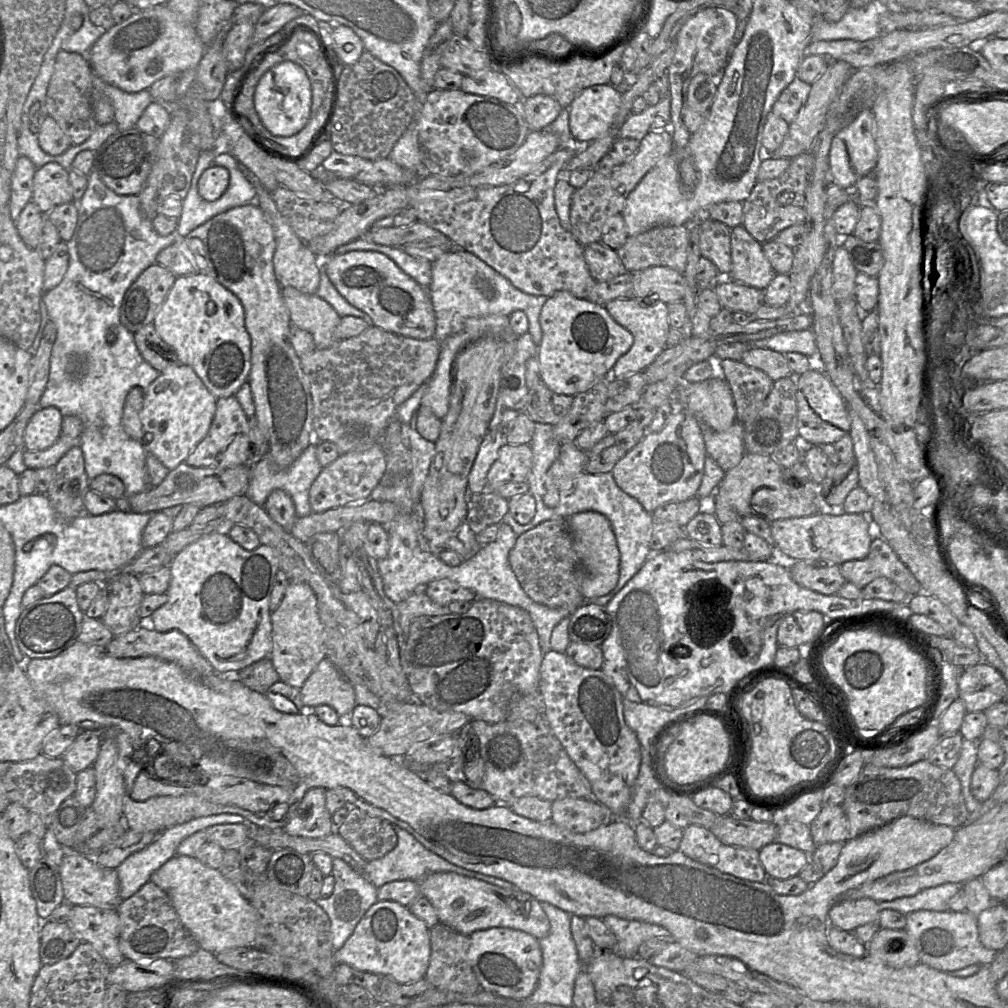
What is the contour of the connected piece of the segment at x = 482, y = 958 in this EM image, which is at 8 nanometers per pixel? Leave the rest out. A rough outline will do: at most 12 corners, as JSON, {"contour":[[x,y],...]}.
{"contour":[[507,927],[469,935],[468,960],[482,990],[525,1000],[542,951]]}

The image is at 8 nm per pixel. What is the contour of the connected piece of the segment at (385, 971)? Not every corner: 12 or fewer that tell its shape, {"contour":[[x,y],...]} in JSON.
{"contour":[[378,900],[335,964],[400,984],[425,977],[429,930],[409,907]]}

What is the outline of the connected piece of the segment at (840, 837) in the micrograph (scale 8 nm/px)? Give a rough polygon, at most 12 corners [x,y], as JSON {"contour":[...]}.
{"contour":[[824,805],[809,825],[814,843],[845,843],[841,805]]}

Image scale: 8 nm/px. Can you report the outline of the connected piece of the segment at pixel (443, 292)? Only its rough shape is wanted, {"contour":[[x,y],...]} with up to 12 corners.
{"contour":[[446,251],[428,288],[441,343],[468,319],[523,311],[539,346],[548,297],[474,254]]}

